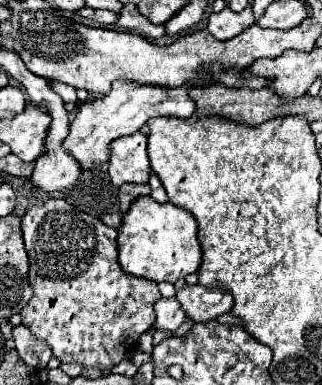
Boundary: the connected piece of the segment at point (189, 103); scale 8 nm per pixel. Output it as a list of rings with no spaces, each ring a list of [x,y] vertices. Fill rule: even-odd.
[[[115,80],[113,90],[105,94],[103,98],[95,102],[81,104],[75,120],[71,122],[71,132],[65,140],[65,148],[79,160],[79,164],[89,170],[97,164],[103,164],[109,160],[109,146],[113,140],[121,136],[135,134],[147,124],[149,118],[155,116],[177,116],[177,118],[189,118],[195,112],[195,102],[189,96],[191,88],[203,88],[205,84],[183,84],[179,88],[165,88],[165,86],[151,86],[151,84],[137,84],[127,80]]]

